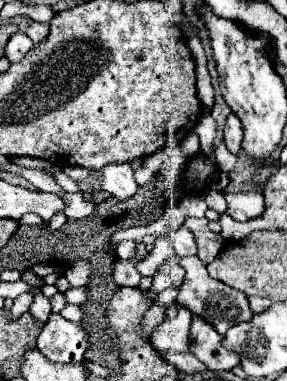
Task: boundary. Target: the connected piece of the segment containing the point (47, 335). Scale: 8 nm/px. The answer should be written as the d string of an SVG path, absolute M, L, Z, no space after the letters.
M52 313L38 335L36 345L38 351L50 361L76 364L84 359L90 347L90 337L82 323L72 323L60 313Z

